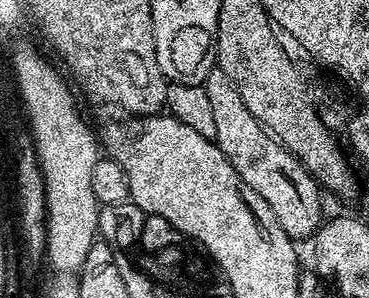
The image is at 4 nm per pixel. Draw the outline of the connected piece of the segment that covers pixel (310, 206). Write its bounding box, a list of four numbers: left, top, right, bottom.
[204,66,324,242]

